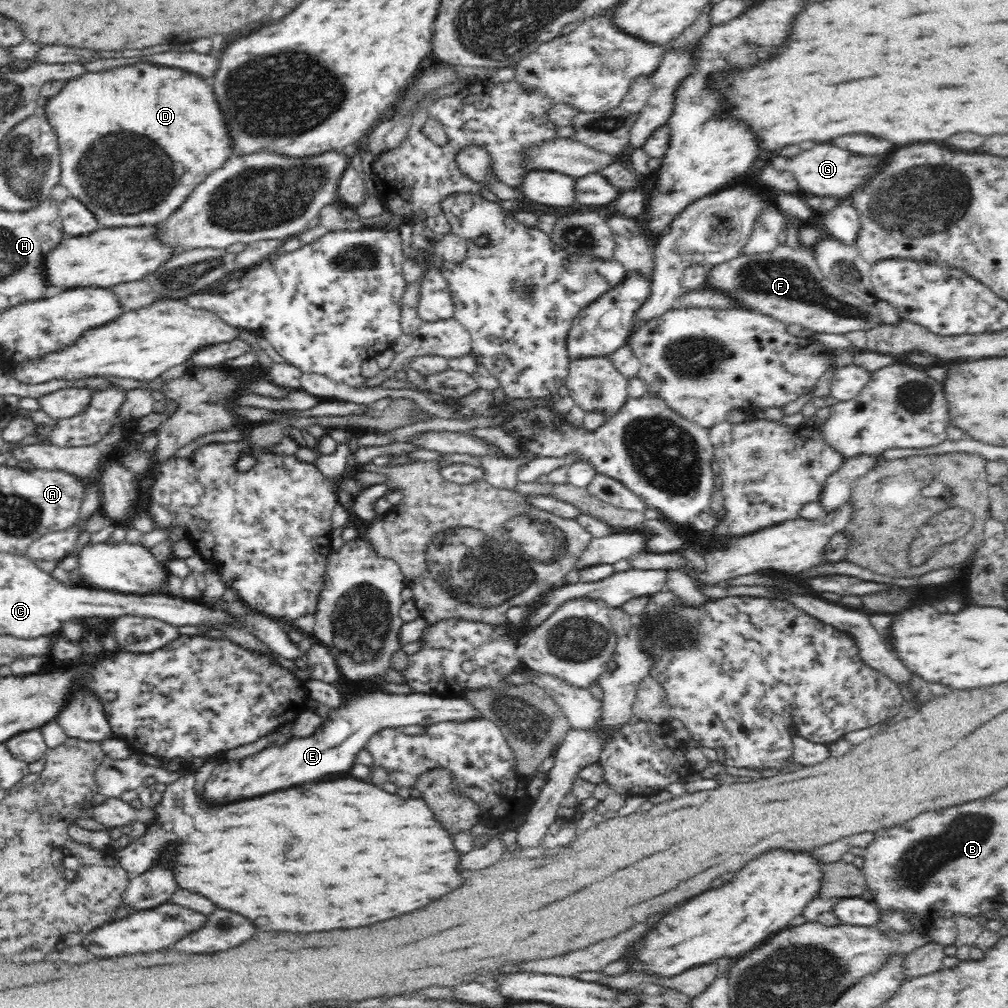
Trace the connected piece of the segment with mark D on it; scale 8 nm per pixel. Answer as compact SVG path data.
M134 64L134 66L124 66L108 72L90 72L80 78L69 80L61 92L50 100L42 102L42 110L46 118L50 121L50 126L58 135L61 155L59 156L59 166L62 167L62 178L59 184L66 186L70 192L70 197L77 198L83 202L90 212L95 214L101 227L118 226L148 226L162 224L179 206L186 200L187 196L202 182L206 181L206 176L210 172L220 170L224 162L232 156L232 138L226 130L224 114L214 98L214 88L200 76L178 70L178 68L164 68L164 66L154 66L154 64Z

